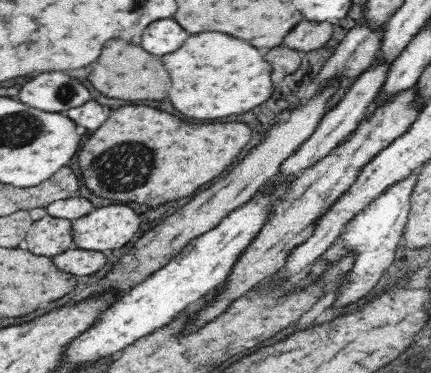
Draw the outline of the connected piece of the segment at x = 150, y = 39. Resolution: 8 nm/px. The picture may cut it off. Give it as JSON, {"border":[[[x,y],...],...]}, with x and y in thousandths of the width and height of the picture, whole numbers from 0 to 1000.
{"border":[[[369,54],[364,64],[350,64],[332,86],[327,123],[346,145],[383,150],[383,145],[397,145],[411,129],[420,129],[420,118],[429,118],[434,102],[439,102],[439,91],[406,54]]]}

